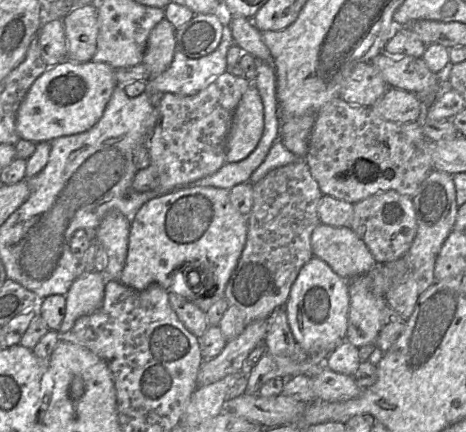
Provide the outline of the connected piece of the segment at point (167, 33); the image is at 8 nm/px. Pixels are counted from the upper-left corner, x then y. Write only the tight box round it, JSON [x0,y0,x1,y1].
[142,18,175,78]

